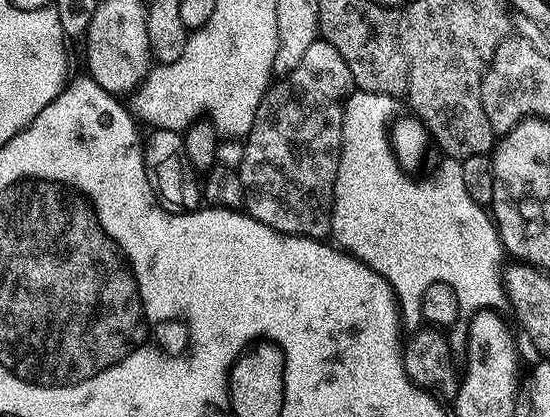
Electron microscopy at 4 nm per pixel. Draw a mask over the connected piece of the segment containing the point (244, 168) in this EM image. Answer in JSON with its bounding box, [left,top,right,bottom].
[238,40,353,240]

